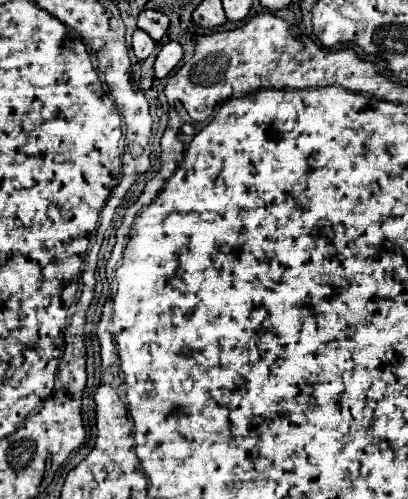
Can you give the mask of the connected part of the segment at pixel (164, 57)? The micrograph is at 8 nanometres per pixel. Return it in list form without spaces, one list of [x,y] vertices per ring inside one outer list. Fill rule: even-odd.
[[[169,42],[161,48],[155,60],[155,76],[157,78],[167,78],[169,72],[181,62],[183,58],[183,48],[179,42]]]

